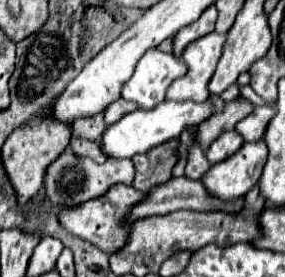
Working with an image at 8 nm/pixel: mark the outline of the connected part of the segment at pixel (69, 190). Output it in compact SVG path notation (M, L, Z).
M66 148L66 152L62 152L52 166L48 166L46 172L46 198L52 206L76 206L80 202L86 202L88 198L96 198L96 194L104 194L104 190L108 190L108 186L112 184L132 184L134 180L134 164L132 160L124 158L108 158L104 164L96 164L90 158L76 158L72 154L70 148Z

